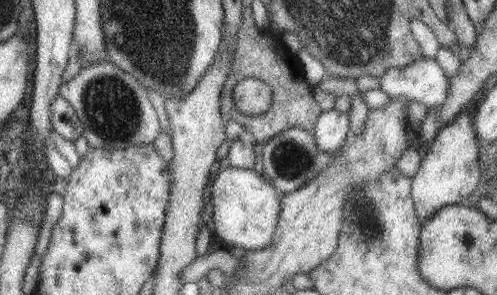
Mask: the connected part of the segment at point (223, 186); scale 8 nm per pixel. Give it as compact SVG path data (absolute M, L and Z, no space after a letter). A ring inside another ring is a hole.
M221 168L212 178L209 201L212 202L211 234L221 238L232 247L241 248L244 252L257 251L267 247L279 218L280 197L272 184L267 184L253 169Z

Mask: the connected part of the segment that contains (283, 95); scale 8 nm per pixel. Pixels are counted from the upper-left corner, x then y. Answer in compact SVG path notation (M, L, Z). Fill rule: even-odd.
M245 6L242 9L242 23L240 28L236 33L236 43L234 48L233 60L231 60L231 68L227 72L227 78L221 87L220 106L219 111L223 120L223 123L227 123L228 120L233 120L235 123L240 124L246 133L251 136L253 142L256 144L265 144L271 137L287 130L288 128L300 128L305 132L310 133L313 129L313 123L315 123L315 118L319 116L321 110L317 107L314 102L312 87L305 82L305 78L302 76L302 65L296 56L291 58L289 54L289 60L281 60L276 56L276 52L279 52L281 48L281 40L275 38L273 34L269 34L267 30L259 29L255 26L254 20L252 19L252 14L250 8ZM245 78L255 78L260 81L265 81L271 89L271 105L266 112L259 114L258 116L244 116L240 114L233 105L231 99L231 93L233 92L233 87L237 84L237 81Z

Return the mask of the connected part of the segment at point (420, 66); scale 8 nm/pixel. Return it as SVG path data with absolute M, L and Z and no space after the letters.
M419 56L403 68L391 68L379 78L379 90L389 98L415 102L431 110L447 96L448 76L433 58Z

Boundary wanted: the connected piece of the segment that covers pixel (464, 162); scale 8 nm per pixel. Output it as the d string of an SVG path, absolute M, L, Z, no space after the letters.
M459 112L451 123L438 129L410 178L410 196L420 223L443 206L468 206L467 197L480 179L478 150L472 118L467 112Z

